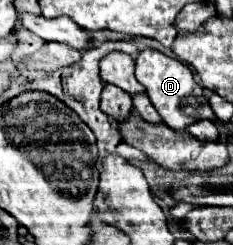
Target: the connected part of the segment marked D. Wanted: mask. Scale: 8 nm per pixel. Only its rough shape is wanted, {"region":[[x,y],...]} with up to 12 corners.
{"region":[[136,58],[136,78],[172,130],[214,120],[202,86],[180,60]]}

